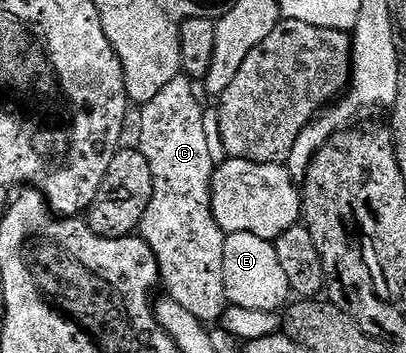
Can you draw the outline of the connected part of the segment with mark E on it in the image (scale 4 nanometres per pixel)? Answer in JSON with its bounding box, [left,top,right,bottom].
[223,232,291,312]

